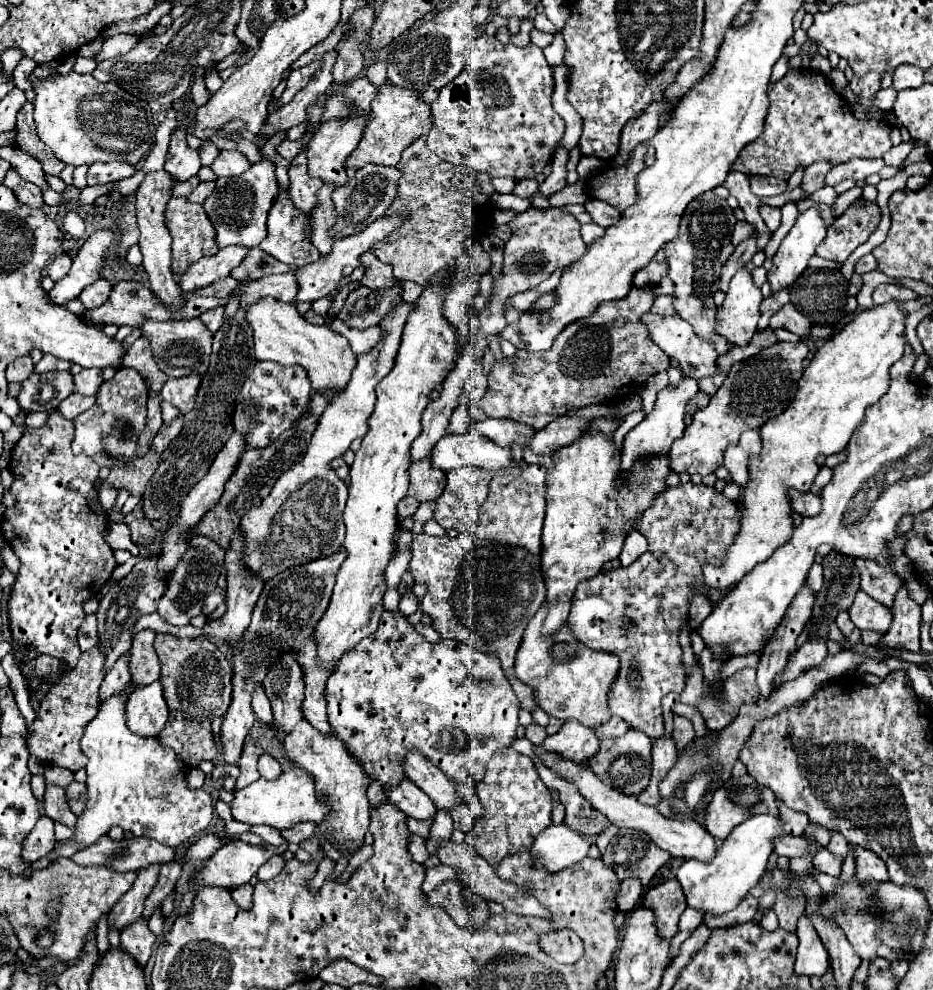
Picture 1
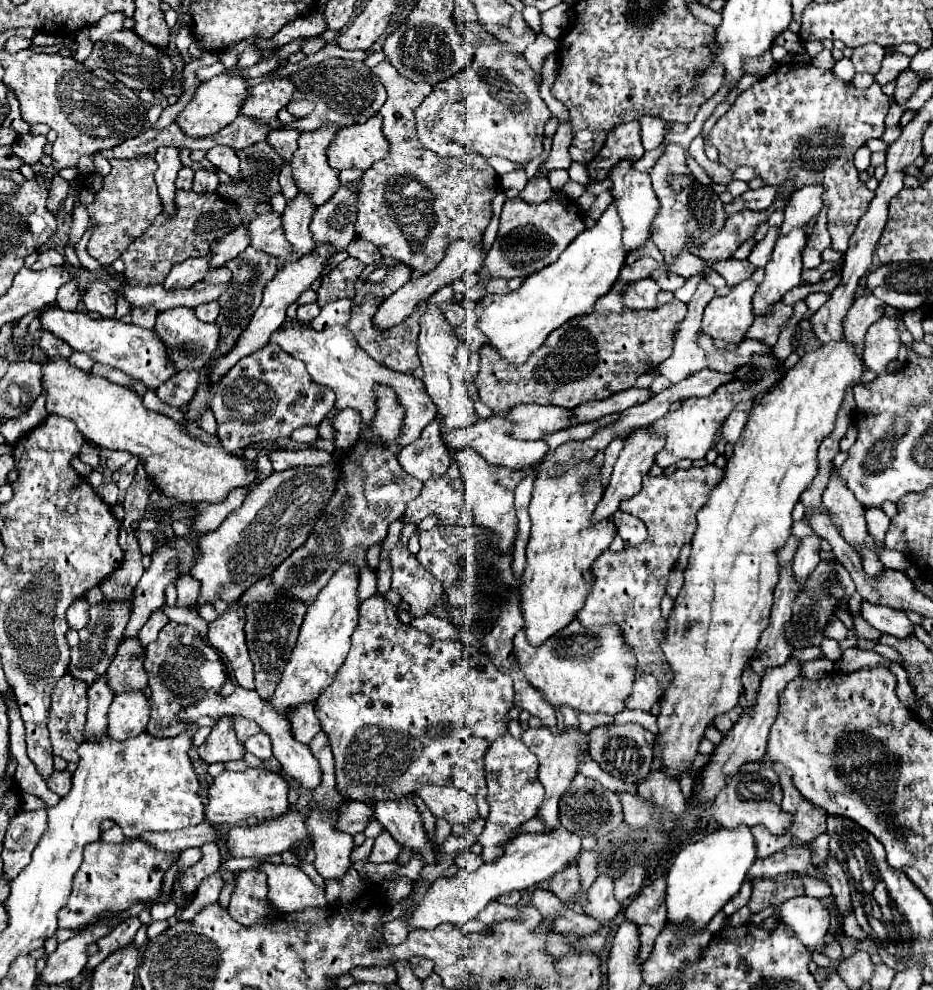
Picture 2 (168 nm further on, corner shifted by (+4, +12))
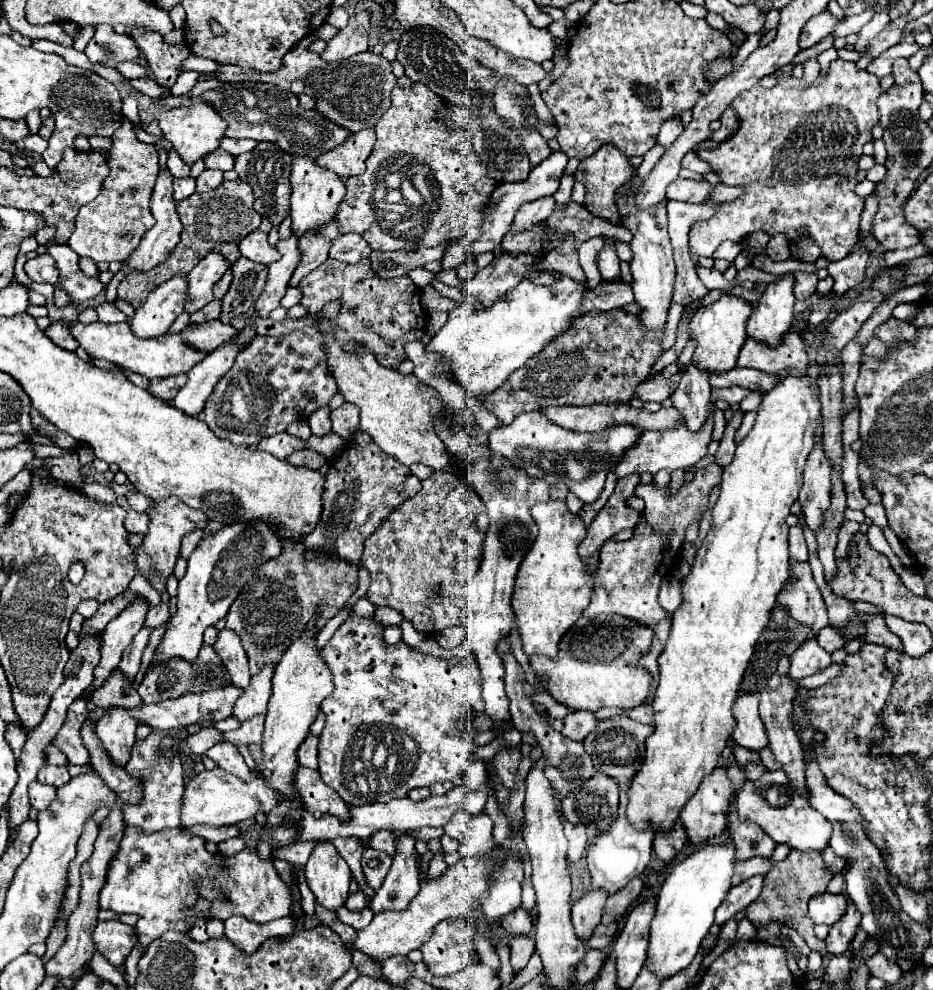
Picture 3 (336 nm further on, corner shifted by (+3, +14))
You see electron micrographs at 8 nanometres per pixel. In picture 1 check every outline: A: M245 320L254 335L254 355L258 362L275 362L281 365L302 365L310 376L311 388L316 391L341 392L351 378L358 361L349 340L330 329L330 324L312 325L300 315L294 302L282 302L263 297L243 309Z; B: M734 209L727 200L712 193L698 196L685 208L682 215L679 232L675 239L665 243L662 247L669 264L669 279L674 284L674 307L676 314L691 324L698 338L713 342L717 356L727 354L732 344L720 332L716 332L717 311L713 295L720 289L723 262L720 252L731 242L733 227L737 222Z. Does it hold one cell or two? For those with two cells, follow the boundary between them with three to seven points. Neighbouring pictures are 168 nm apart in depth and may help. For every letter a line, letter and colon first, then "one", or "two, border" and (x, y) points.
A: one
B: one

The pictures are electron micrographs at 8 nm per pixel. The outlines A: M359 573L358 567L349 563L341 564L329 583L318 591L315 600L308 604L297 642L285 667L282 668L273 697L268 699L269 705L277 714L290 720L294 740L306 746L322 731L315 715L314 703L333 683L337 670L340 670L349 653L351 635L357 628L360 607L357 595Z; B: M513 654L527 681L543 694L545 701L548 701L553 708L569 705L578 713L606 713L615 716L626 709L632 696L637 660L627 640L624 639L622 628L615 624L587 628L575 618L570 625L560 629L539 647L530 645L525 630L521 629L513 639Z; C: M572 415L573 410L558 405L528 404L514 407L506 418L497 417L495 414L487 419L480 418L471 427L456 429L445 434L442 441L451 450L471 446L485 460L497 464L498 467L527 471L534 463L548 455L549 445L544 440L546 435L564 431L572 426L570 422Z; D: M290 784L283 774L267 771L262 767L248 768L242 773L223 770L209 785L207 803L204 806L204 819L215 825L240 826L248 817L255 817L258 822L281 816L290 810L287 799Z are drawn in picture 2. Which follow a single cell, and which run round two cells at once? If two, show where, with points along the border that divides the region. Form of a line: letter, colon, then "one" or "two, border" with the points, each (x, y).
A: two, border (313, 703), (307, 702), (297, 706), (290, 713), (290, 720)
B: one
C: two, border (506, 418), (511, 424), (511, 433), (517, 438), (543, 440)
D: one

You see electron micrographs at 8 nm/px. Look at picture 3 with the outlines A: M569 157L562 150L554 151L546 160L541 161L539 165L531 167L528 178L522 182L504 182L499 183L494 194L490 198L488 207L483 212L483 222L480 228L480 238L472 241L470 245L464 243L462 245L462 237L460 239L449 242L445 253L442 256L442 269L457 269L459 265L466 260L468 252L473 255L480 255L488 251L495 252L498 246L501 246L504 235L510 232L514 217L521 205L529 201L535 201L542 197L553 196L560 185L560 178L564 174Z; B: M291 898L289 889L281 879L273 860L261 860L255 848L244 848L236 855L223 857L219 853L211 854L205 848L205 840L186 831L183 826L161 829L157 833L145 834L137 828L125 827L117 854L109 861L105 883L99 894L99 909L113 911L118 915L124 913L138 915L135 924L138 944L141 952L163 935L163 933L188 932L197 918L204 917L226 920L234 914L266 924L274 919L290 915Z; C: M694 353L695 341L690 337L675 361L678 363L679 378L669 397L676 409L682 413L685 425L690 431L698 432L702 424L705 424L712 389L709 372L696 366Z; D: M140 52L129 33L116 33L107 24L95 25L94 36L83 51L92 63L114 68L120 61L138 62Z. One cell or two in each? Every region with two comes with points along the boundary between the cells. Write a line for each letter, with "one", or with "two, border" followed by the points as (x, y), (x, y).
A: one
B: one
C: one
D: one

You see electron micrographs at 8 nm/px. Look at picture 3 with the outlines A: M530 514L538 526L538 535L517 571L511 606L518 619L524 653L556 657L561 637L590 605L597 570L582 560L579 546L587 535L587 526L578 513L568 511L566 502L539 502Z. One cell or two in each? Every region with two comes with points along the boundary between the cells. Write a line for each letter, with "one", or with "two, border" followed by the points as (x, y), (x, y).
A: one

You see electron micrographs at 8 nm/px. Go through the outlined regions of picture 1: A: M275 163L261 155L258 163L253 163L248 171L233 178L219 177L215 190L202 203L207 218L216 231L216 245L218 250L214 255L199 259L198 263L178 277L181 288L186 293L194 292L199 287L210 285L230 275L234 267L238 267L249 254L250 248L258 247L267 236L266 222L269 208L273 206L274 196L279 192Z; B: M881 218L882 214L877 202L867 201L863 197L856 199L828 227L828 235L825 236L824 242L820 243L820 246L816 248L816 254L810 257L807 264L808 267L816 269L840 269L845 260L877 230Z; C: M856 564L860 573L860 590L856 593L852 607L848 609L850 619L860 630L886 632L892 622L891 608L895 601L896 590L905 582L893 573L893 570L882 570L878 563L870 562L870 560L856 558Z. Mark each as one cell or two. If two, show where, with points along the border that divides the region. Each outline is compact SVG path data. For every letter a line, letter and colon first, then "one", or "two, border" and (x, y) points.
A: two, border (218, 248), (227, 245), (243, 245), (249, 248)
B: two, border (815, 254), (828, 259), (841, 264)
C: two, border (860, 590), (864, 590), (890, 608)

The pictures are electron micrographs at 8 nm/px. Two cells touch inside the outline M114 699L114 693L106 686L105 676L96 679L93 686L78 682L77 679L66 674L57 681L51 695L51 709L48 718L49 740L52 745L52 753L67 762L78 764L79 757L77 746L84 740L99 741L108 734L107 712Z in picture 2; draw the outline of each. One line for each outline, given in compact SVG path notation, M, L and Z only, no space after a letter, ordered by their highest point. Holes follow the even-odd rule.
M66 674L57 681L51 695L51 709L48 718L49 740L52 745L52 753L67 762L78 764L79 757L77 746L84 741L82 737L83 728L88 710L87 698L88 686L86 683L78 682L77 679Z
M105 676L96 679L93 686L88 686L87 698L88 710L82 737L84 740L99 741L104 738L105 734L108 734L107 712L114 699L114 693L110 692L109 686L106 686Z

